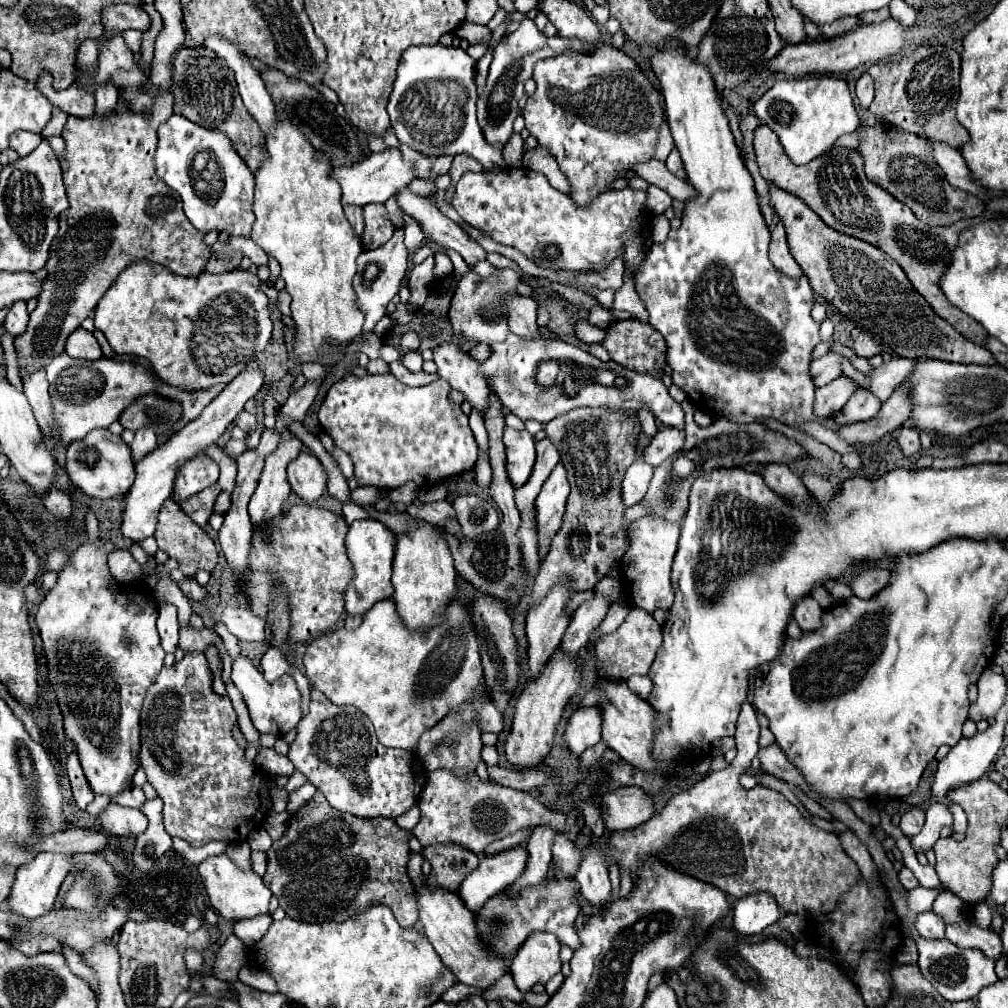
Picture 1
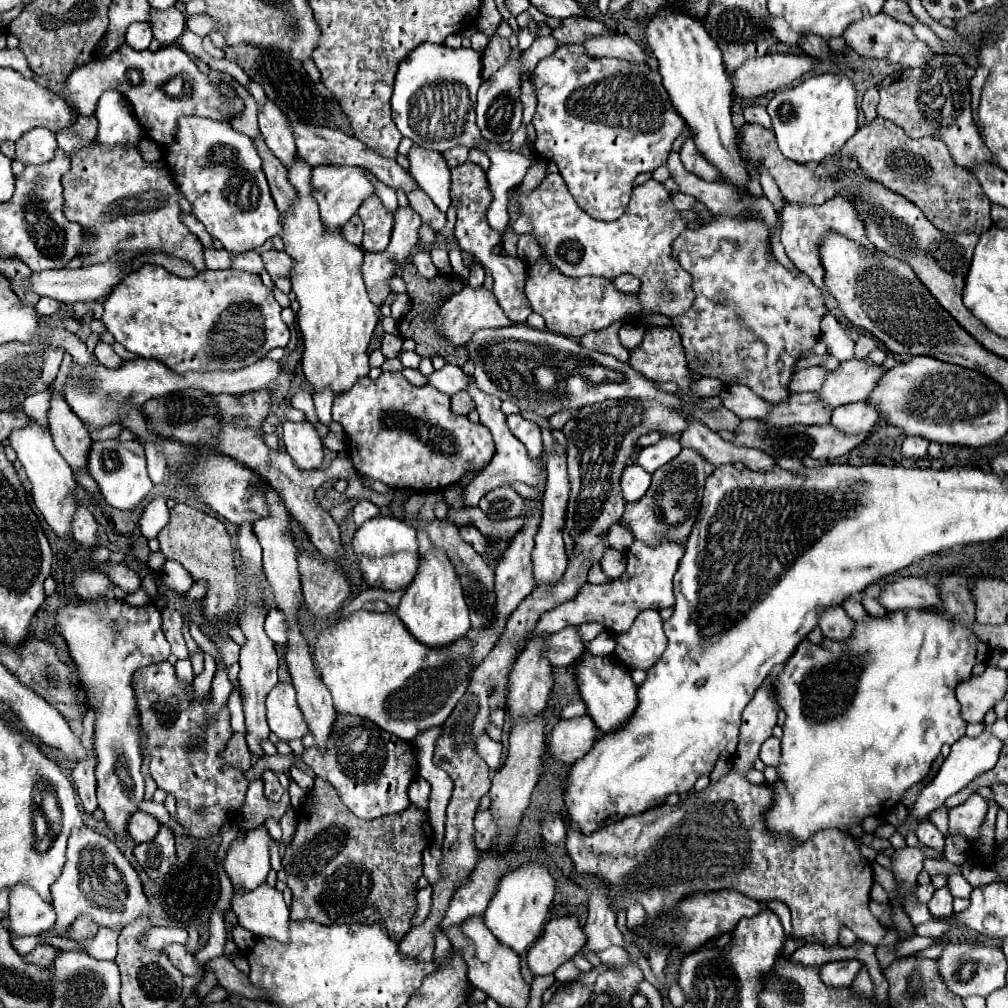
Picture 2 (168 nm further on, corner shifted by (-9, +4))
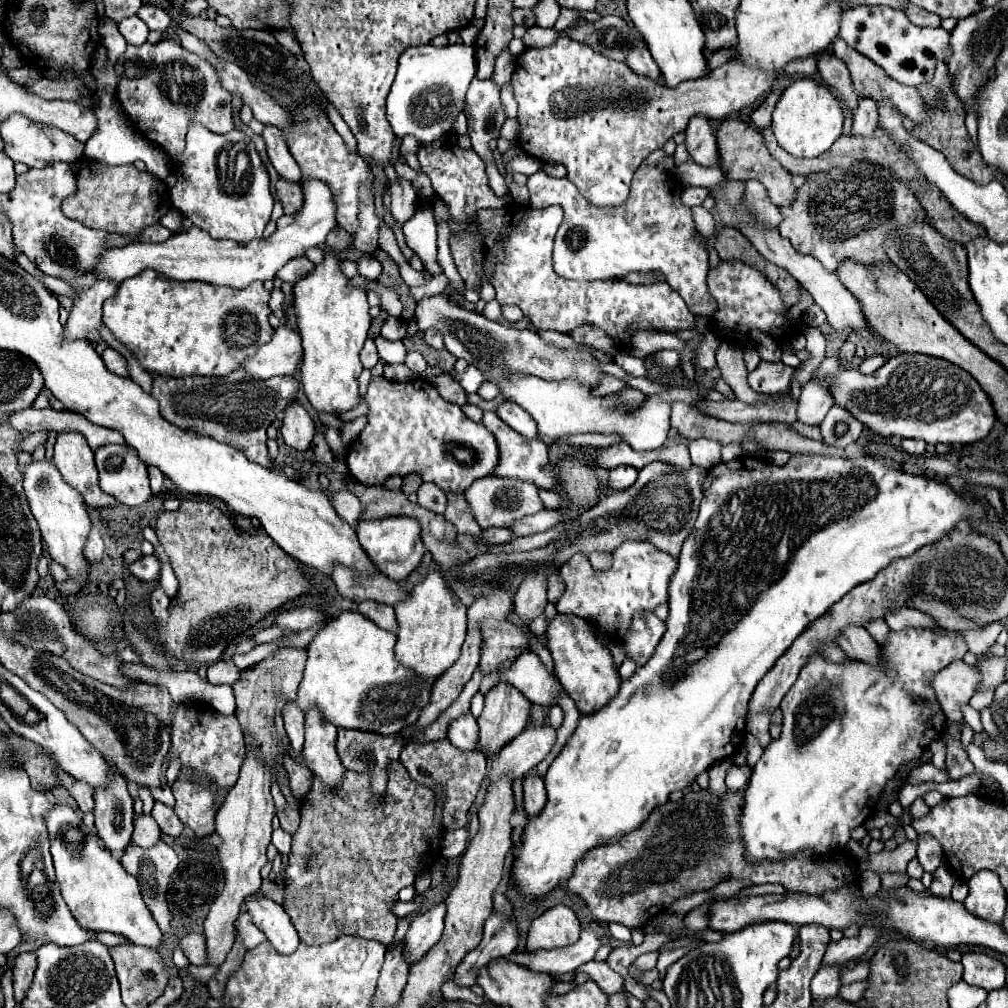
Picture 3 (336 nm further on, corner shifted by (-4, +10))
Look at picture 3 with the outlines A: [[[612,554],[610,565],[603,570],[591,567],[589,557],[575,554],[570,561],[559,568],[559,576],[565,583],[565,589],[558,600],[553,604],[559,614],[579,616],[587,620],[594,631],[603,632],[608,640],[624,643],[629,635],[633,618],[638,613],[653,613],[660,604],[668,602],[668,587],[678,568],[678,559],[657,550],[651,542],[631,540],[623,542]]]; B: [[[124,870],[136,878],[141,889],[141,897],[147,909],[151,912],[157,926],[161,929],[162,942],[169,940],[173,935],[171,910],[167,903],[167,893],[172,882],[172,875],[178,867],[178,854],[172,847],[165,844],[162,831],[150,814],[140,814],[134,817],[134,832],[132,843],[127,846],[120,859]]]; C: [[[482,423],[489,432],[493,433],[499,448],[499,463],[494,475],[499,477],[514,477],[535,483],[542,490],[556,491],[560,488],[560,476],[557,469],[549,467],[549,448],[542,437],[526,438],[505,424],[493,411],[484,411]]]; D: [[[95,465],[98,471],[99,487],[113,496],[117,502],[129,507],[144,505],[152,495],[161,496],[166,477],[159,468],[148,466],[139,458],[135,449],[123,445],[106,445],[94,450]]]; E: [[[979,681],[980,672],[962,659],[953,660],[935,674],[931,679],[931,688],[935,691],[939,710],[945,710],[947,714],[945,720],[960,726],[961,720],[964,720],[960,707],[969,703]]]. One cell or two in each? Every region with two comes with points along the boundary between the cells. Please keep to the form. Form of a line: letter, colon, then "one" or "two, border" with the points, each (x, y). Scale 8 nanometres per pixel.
A: one
B: two, border (162, 838), (149, 848), (138, 847), (131, 843)
C: one
D: two, border (148, 466), (147, 475), (149, 489), (152, 494)
E: one

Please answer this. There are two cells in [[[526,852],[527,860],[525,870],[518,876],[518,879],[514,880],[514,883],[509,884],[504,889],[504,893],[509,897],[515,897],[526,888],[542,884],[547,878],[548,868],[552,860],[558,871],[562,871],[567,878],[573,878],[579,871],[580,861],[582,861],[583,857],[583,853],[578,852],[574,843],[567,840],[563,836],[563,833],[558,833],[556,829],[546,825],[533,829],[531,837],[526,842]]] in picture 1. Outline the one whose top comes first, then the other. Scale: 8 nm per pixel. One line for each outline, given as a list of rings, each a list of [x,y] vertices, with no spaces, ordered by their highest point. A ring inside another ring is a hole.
[[[546,825],[533,829],[531,837],[526,842],[526,868],[514,883],[505,887],[506,895],[515,897],[526,888],[542,884],[547,878],[555,836],[558,836],[558,831]]]
[[[563,833],[555,836],[551,852],[558,871],[562,871],[567,878],[573,878],[578,873],[583,853],[578,852],[574,843],[567,840]]]

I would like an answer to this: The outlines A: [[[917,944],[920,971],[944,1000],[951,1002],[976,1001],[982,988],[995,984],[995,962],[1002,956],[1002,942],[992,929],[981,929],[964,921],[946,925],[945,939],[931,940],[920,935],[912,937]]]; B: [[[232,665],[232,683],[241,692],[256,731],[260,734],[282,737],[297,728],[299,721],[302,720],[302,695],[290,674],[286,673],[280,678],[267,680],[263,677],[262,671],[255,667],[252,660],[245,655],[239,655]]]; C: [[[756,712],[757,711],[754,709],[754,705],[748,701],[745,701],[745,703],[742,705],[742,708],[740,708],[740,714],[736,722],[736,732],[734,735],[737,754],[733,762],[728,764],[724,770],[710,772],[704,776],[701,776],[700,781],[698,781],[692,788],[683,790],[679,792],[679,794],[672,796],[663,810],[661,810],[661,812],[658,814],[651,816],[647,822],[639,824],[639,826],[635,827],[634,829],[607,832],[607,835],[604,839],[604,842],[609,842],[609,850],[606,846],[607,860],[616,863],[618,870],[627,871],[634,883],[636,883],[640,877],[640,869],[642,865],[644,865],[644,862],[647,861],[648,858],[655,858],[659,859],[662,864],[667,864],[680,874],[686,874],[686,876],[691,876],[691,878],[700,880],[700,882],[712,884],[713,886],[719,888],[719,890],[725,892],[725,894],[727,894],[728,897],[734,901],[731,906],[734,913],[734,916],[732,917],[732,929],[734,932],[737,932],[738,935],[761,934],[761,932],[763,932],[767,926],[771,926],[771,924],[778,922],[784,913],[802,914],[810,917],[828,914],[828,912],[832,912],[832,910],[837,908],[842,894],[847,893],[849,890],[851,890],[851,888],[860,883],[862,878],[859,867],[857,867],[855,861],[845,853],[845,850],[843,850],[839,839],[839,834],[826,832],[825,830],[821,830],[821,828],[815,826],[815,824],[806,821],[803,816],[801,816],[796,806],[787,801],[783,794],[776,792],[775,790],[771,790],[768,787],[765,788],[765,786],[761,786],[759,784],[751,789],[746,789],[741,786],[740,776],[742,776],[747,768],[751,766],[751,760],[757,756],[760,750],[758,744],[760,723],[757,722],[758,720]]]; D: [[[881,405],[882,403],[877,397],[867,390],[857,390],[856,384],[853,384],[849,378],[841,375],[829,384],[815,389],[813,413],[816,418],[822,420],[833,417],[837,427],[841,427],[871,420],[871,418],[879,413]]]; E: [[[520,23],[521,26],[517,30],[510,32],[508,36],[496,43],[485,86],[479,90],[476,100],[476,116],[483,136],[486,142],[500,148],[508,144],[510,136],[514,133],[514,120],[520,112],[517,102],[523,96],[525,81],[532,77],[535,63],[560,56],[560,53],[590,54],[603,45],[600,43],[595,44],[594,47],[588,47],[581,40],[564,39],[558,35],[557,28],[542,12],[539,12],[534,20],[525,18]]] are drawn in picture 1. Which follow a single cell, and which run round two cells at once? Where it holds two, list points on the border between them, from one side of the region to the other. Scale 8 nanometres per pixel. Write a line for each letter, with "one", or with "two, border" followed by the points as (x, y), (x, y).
A: two, border (945, 939), (962, 947), (980, 949), (995, 961)
B: one
C: two, border (734, 901), (756, 891), (766, 891), (783, 913)
D: two, border (856, 389), (840, 410), (831, 416)
E: two, border (534, 20), (536, 27), (544, 35), (557, 35)

